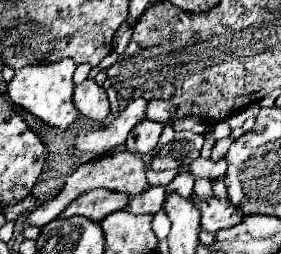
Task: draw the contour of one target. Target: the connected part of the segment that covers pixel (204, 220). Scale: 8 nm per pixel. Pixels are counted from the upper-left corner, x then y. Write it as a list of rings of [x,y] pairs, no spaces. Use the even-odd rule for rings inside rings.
[[[191,194],[189,200],[201,210],[201,230],[215,232],[221,228],[231,228],[241,220],[245,220],[243,210],[239,210],[239,206],[231,204],[227,198],[221,200],[217,196],[209,196],[201,200],[199,196]]]

